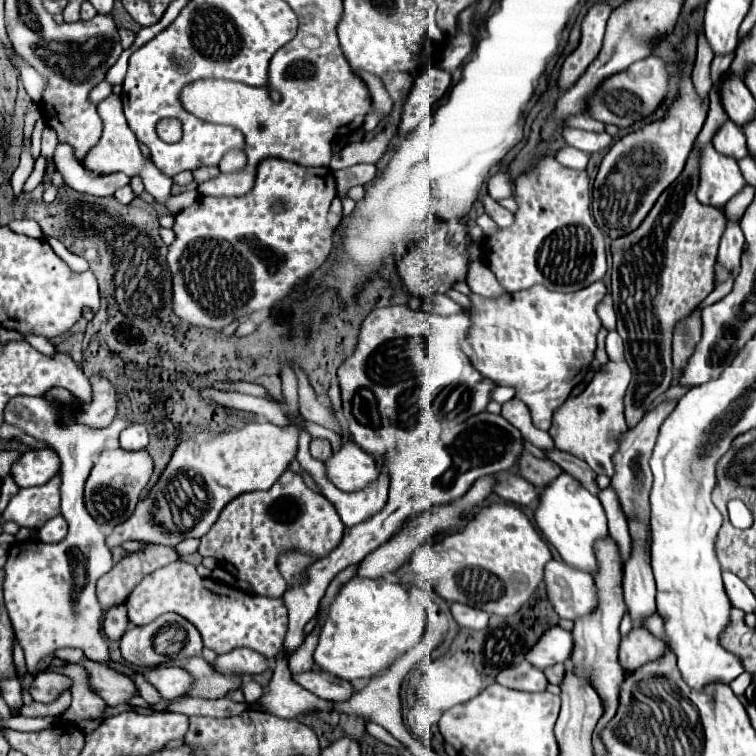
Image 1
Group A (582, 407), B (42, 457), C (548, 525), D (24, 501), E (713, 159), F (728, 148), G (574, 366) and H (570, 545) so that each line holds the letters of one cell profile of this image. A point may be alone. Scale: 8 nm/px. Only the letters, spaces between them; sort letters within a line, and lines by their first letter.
A
B
C H
D
E
F
G

